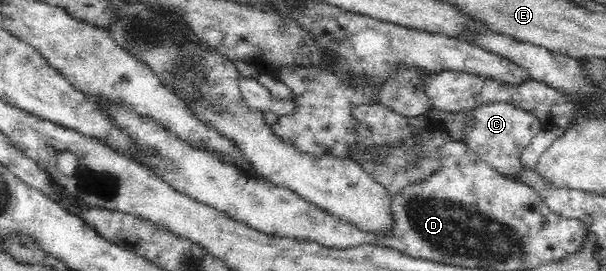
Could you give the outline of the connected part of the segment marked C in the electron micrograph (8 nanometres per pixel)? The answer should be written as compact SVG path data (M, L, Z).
M505 102L485 104L476 110L471 110L470 113L474 115L476 124L467 135L469 138L466 141L467 147L477 153L485 163L499 172L501 176L509 180L521 181L523 175L520 173L524 168L524 165L521 164L521 153L543 129L539 118L531 112Z

